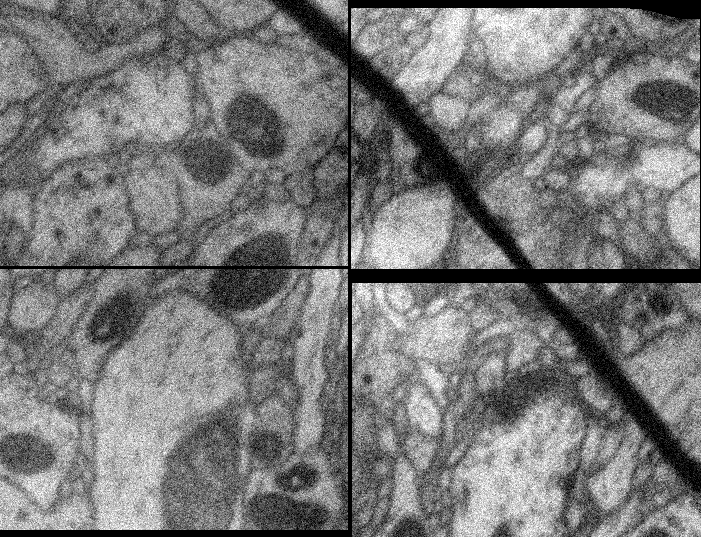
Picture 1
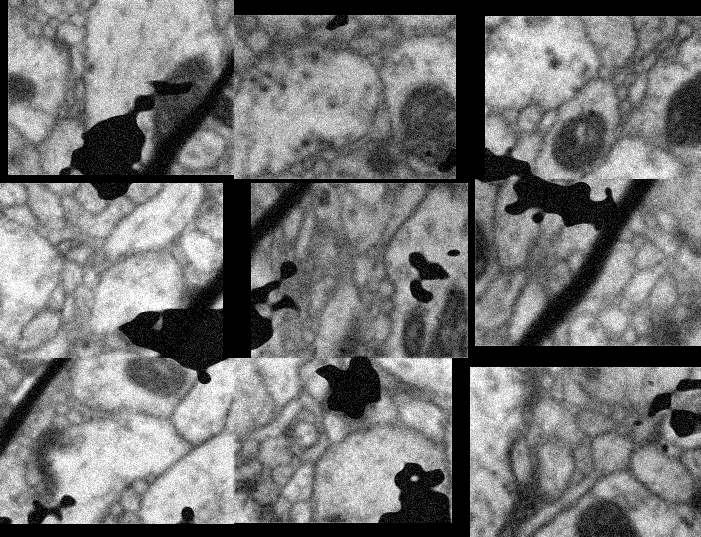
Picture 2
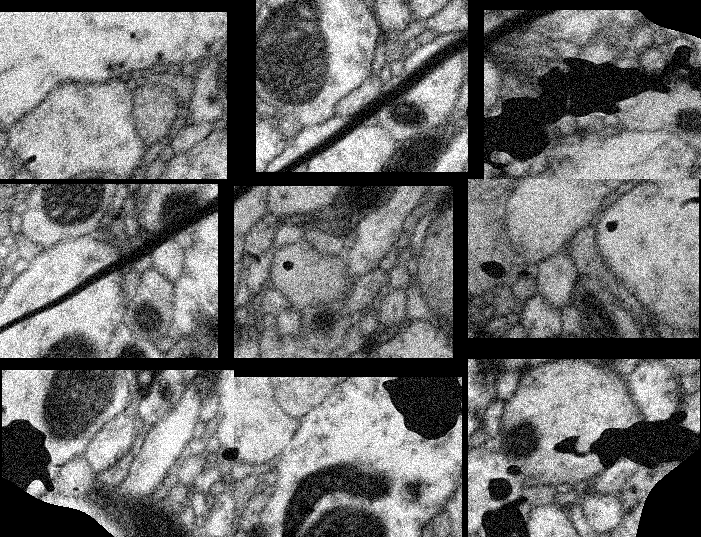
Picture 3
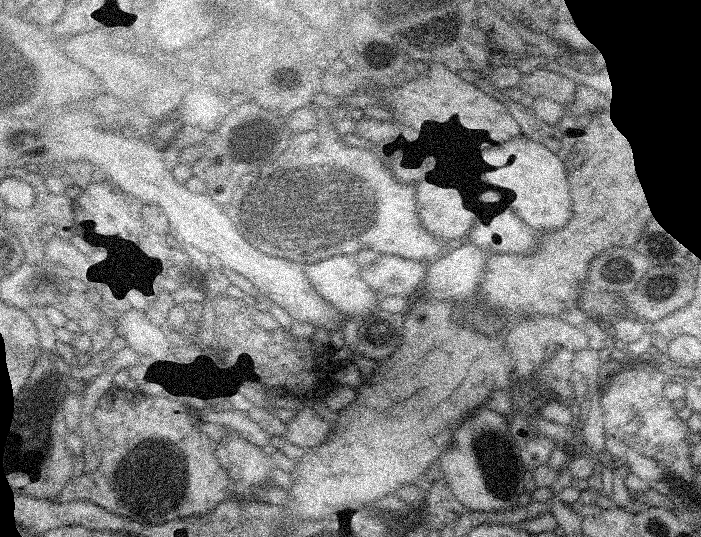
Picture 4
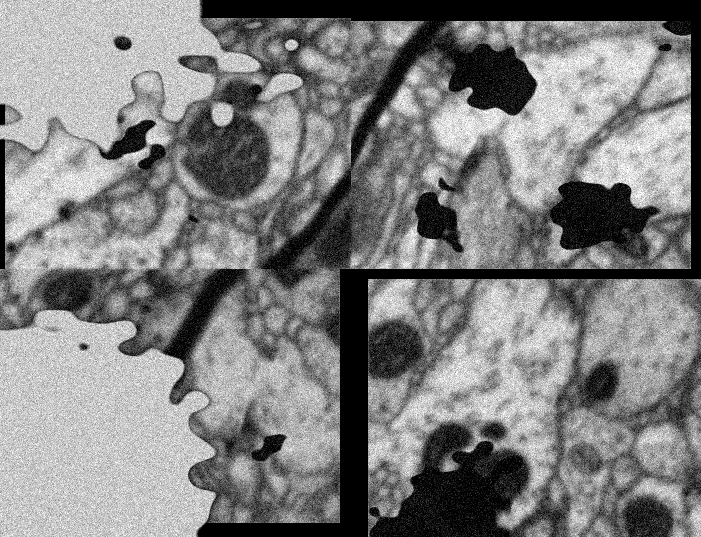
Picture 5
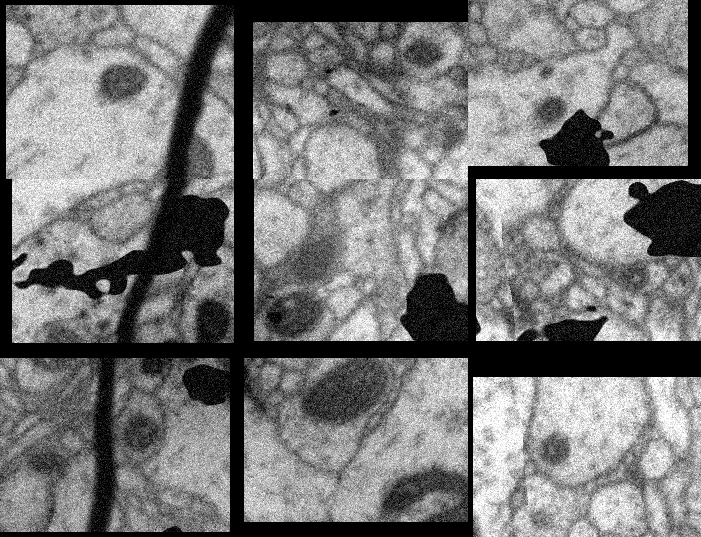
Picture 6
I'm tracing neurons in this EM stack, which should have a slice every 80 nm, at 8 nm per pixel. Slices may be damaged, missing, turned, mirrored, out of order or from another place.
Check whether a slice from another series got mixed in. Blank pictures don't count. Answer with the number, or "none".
4

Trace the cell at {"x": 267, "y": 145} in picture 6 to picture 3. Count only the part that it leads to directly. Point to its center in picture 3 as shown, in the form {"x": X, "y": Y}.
{"x": 349, "y": 103}

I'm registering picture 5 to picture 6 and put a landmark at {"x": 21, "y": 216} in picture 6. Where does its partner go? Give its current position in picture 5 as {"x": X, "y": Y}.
{"x": 43, "y": 207}

